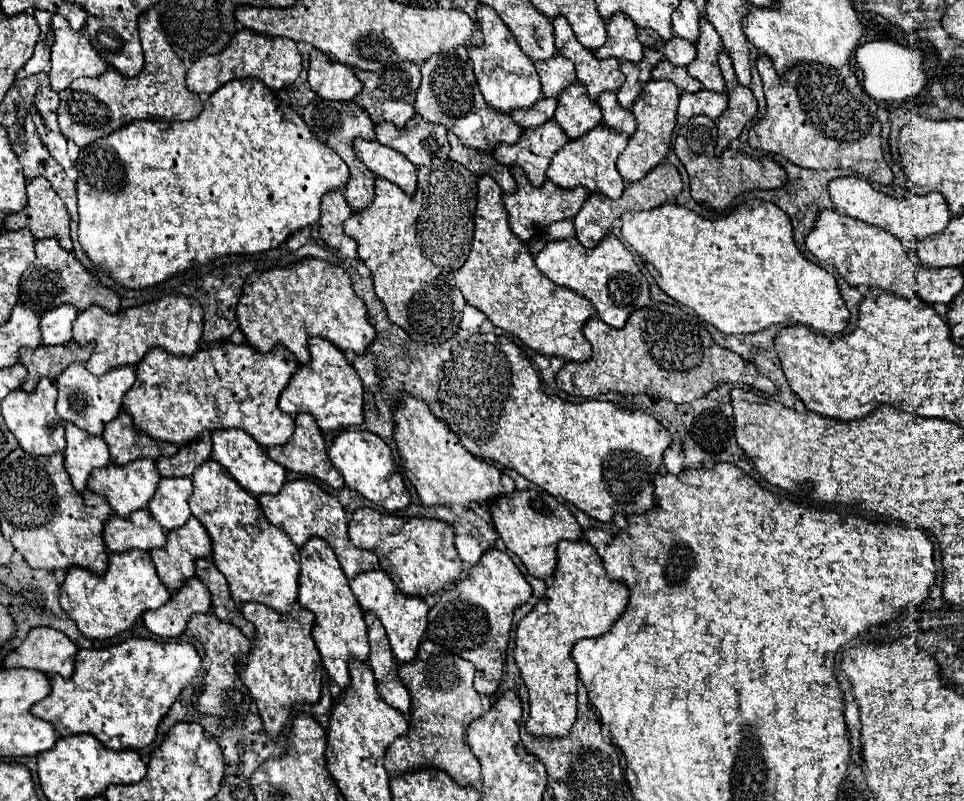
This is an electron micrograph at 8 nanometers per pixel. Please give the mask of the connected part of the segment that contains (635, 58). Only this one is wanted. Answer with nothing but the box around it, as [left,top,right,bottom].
[595,13,643,63]

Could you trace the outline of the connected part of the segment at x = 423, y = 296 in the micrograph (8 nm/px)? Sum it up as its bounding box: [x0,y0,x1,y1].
[345,159,477,343]

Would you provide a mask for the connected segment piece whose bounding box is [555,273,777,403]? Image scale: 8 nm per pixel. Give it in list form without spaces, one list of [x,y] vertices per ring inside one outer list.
[[[649,273],[645,277],[651,289],[649,305],[633,311],[623,329],[613,329],[599,317],[591,317],[585,323],[583,333],[593,347],[593,357],[587,363],[567,361],[555,375],[559,389],[577,397],[595,397],[611,391],[645,393],[673,403],[691,403],[719,383],[741,383],[769,395],[777,393],[773,381],[759,373],[755,365],[749,365],[741,355],[719,347],[695,311],[689,311],[665,295]]]

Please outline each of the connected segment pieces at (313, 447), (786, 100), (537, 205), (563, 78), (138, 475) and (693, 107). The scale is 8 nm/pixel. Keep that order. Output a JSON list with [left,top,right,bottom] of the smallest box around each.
[[267,413,345,489],[749,57,893,185],[503,165,589,241],[535,55,577,97],[87,461,161,517],[677,89,727,119]]

